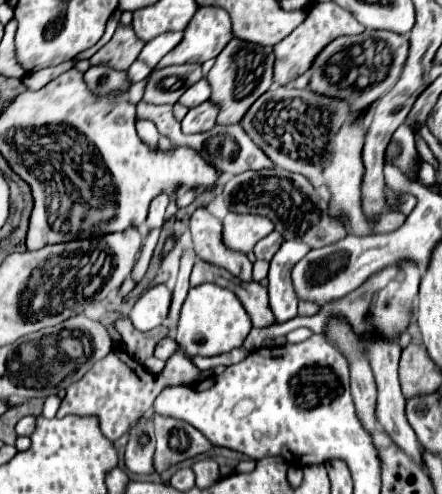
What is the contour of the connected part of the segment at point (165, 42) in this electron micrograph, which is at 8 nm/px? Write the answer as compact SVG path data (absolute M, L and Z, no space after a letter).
M162 33L144 45L138 59L144 61L148 67L154 67L166 53L172 51L172 47L180 43L180 39L182 39L182 33Z

